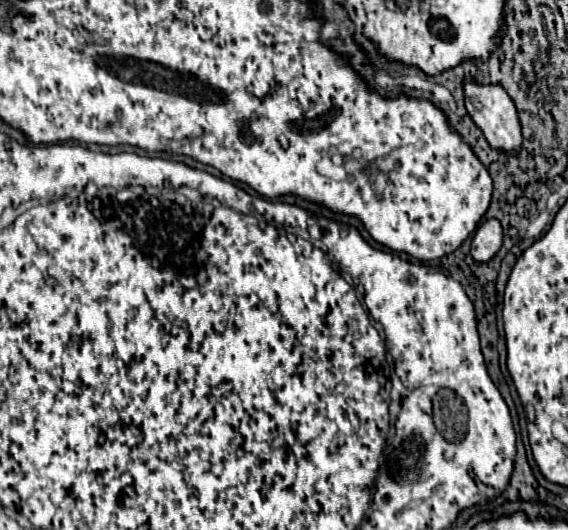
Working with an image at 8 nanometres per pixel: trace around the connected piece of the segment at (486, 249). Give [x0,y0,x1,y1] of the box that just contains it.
[471,218,503,262]

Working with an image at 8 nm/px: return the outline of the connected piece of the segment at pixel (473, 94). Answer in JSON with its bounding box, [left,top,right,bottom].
[463,80,523,154]

